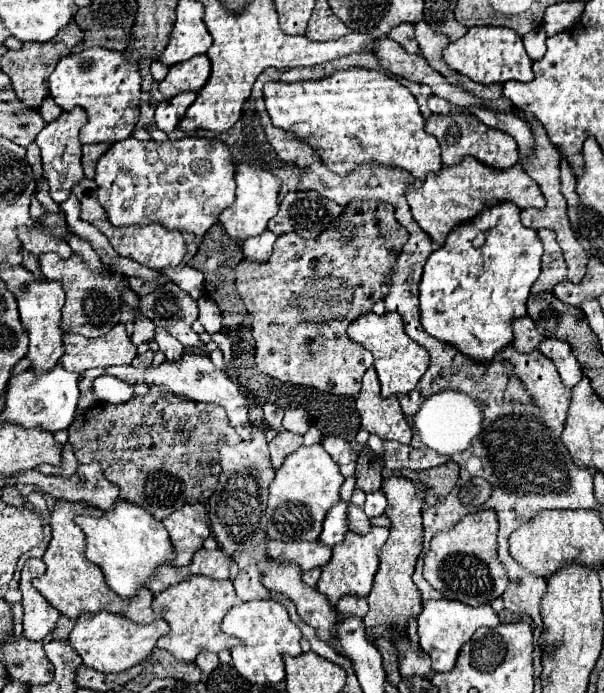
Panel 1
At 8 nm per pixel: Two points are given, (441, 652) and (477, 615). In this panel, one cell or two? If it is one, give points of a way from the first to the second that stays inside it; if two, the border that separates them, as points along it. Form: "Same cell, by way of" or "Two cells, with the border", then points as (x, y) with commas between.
Same cell, by way of (443, 655)

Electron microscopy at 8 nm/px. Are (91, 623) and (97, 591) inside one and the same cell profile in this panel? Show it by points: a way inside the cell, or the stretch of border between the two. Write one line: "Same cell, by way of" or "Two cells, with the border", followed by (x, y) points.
Two cells, with the border (76, 621), (76, 618), (79, 618), (83, 613), (98, 614), (98, 612), (103, 611), (119, 614), (132, 622), (142, 624), (153, 622), (157, 617)

